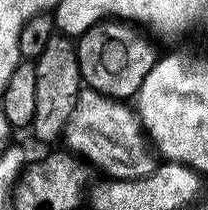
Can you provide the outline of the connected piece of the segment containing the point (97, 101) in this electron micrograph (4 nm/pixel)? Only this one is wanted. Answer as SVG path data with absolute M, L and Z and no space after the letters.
M83 87L80 91L80 95L76 99L76 107L66 124L65 141L65 148L75 157L85 161L95 170L103 169L106 172L103 174L107 178L116 181L144 179L144 175L148 175L156 167L156 154L147 138L145 129L142 128L142 121L137 112L127 102L118 101L115 97L100 95L100 91L95 89Z

